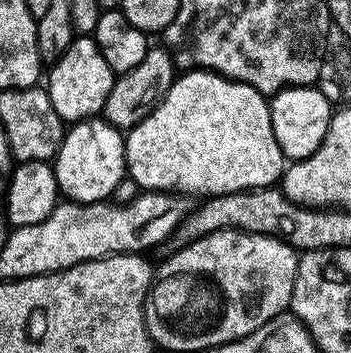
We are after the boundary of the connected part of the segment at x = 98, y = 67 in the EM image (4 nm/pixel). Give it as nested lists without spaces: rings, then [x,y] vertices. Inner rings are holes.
[[[92,36],[74,37],[73,43],[62,52],[60,58],[52,63],[47,74],[47,89],[51,96],[51,104],[55,104],[55,112],[59,112],[62,122],[72,124],[84,122],[86,118],[100,115],[107,104],[107,92],[111,92],[113,69],[103,60],[97,42]]]

